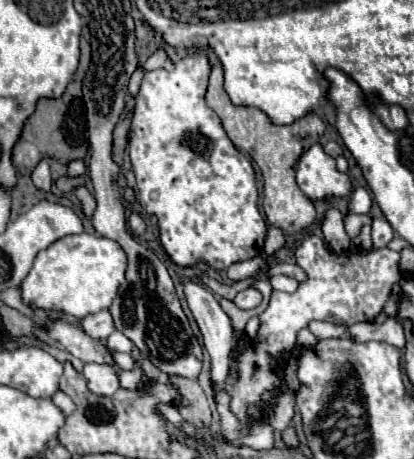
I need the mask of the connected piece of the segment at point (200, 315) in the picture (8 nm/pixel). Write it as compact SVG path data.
M182 278L182 286L184 286L184 294L186 294L186 300L188 300L188 308L202 332L202 338L204 338L204 348L208 350L210 354L210 360L212 360L212 382L222 388L222 382L224 378L228 376L228 354L234 346L234 330L230 326L230 318L226 316L226 312L220 308L218 300L214 298L214 294L204 288L202 284L194 282L194 280L188 280L188 278Z

